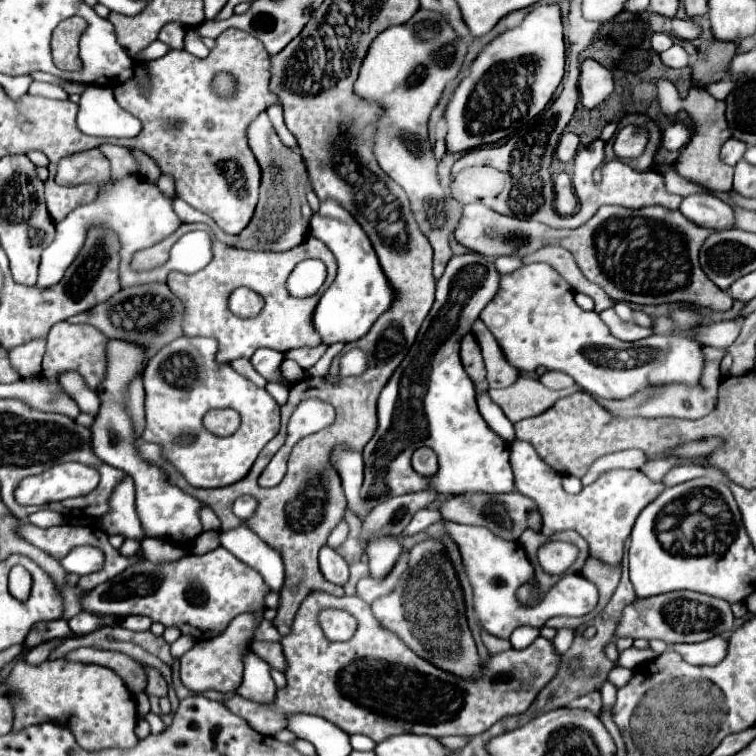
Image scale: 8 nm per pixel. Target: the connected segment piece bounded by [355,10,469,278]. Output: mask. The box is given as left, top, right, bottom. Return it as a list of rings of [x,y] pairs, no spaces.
[[[419,10],[409,22],[387,28],[373,40],[363,60],[361,74],[355,82],[355,94],[385,106],[385,116],[379,122],[379,132],[375,138],[375,156],[381,170],[391,176],[411,200],[419,228],[435,250],[435,278],[441,278],[449,258],[453,256],[449,236],[455,232],[461,220],[463,204],[445,194],[439,184],[437,160],[427,140],[427,122],[443,94],[443,88],[459,74],[467,46],[469,44],[455,34],[443,14]]]

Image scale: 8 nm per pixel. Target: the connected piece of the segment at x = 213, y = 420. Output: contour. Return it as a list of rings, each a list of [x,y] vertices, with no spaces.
[[[215,409],[205,414],[203,426],[211,434],[226,437],[233,434],[240,426],[240,416],[233,409]]]

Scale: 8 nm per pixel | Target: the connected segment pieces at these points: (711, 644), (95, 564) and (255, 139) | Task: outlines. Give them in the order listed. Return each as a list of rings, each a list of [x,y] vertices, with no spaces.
[[[713,636],[711,640],[697,642],[697,644],[671,644],[671,650],[683,656],[685,662],[703,666],[703,664],[719,664],[727,652],[727,640],[721,636]]]
[[[79,546],[79,548],[73,548],[63,560],[61,560],[63,568],[67,572],[73,572],[73,574],[79,574],[79,576],[85,576],[85,574],[91,574],[91,572],[97,572],[103,564],[103,554],[93,548],[93,546]]]
[[[261,112],[251,124],[247,132],[249,148],[253,150],[257,164],[261,168],[261,190],[259,190],[259,204],[249,226],[235,236],[235,248],[245,250],[263,250],[263,252],[285,252],[299,246],[309,232],[309,220],[313,216],[307,198],[307,170],[299,164],[299,154],[287,148],[277,132],[273,130],[265,112]]]

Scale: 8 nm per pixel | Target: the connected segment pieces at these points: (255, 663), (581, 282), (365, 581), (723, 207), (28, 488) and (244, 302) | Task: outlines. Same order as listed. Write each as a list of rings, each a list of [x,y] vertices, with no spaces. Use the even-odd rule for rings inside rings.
[[[247,656],[245,660],[245,672],[243,672],[243,682],[237,688],[237,692],[253,702],[259,704],[269,704],[275,700],[275,682],[271,678],[271,666],[261,660],[259,656]]]
[[[545,246],[541,250],[541,262],[547,262],[549,266],[553,266],[577,292],[583,292],[587,296],[591,296],[595,302],[594,311],[602,312],[605,308],[611,308],[615,304],[615,300],[611,300],[597,284],[589,282],[581,270],[577,268],[571,252],[567,252],[561,246]]]
[[[407,550],[399,556],[399,560],[395,562],[393,570],[391,570],[383,580],[375,580],[375,578],[371,578],[371,576],[361,578],[361,580],[357,582],[357,596],[359,596],[359,598],[365,598],[365,602],[371,604],[371,602],[377,600],[379,596],[385,596],[385,594],[393,592],[399,576],[401,576],[401,574],[405,572],[405,568],[407,568],[407,558],[405,558],[405,556],[407,556]]]
[[[693,194],[683,198],[679,210],[695,224],[723,230],[733,224],[733,208],[711,194]]]
[[[77,462],[57,464],[51,470],[23,478],[15,488],[19,504],[49,504],[91,492],[99,482],[97,470]]]
[[[237,288],[229,294],[229,310],[239,318],[253,318],[257,316],[257,312],[261,312],[263,308],[263,298],[249,290],[249,288]]]

